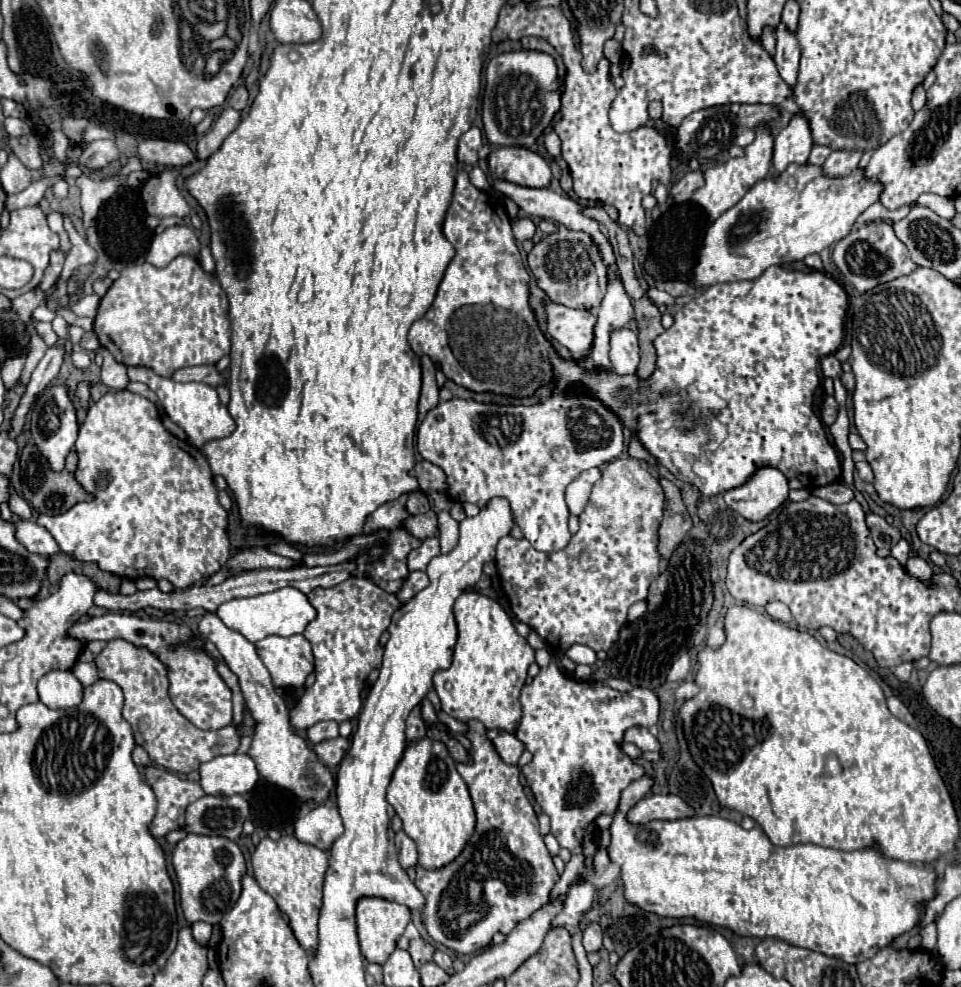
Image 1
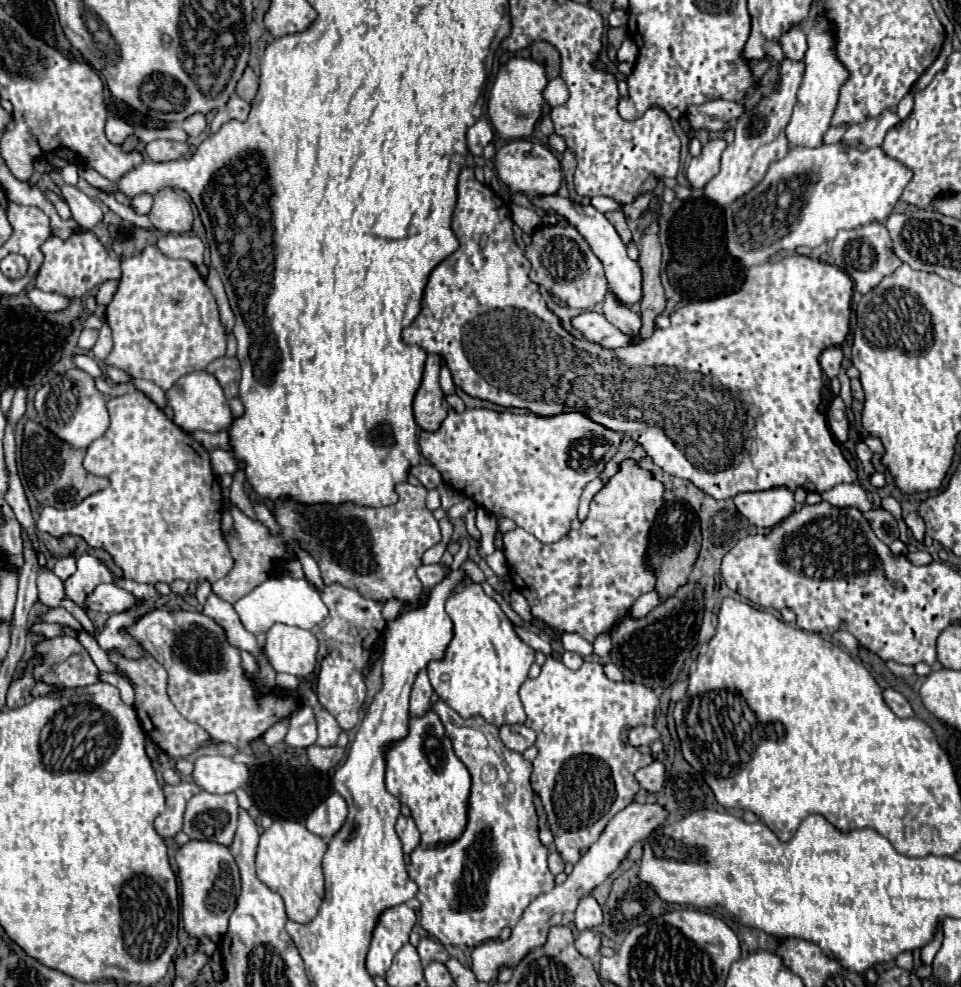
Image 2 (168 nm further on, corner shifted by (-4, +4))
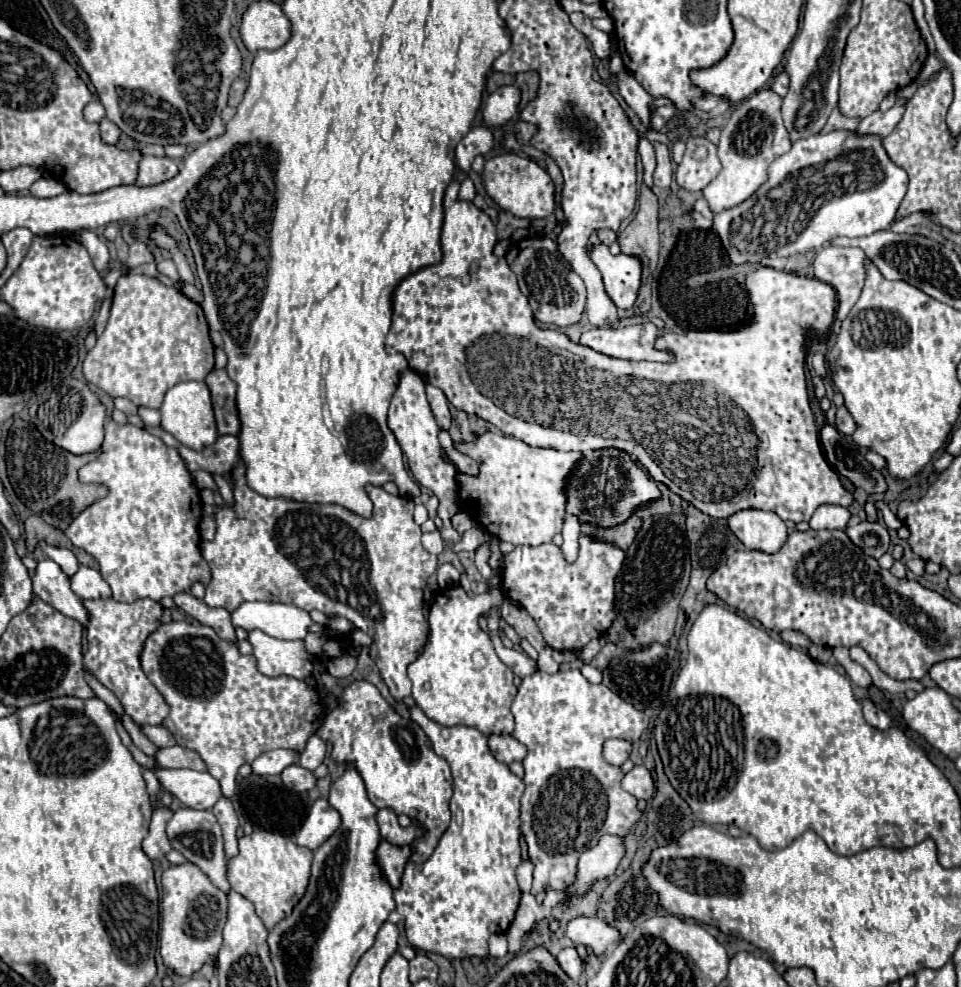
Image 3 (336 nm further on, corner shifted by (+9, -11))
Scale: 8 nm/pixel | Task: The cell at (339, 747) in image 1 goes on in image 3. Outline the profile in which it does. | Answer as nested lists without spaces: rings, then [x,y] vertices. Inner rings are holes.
[[[291,764],[281,772],[281,780],[285,784],[285,788],[295,790],[295,792],[307,792],[311,788],[315,788],[315,776],[313,772],[301,768],[299,764]]]

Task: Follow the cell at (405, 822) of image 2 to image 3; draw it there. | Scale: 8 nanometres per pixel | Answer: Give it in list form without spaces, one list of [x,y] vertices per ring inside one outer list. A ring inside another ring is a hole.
[[[389,808],[377,810],[375,820],[377,820],[377,824],[379,824],[381,836],[383,836],[385,840],[389,840],[391,844],[403,846],[403,844],[413,842],[417,836],[423,836],[423,828],[421,828],[421,824],[419,824],[417,820],[411,820],[411,826],[401,828],[399,822],[397,822],[397,814],[395,814],[393,810],[389,810]]]

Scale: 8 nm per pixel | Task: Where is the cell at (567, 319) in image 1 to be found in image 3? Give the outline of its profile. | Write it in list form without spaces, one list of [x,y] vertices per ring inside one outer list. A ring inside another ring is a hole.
[[[651,322],[631,326],[603,326],[593,328],[581,336],[581,344],[601,354],[623,358],[623,360],[651,360],[651,362],[673,362],[673,354],[655,348],[659,328]]]

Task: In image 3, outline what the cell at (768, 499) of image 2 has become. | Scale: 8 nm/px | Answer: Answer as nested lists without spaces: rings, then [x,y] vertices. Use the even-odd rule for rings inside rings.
[[[741,510],[729,516],[731,532],[749,548],[773,554],[781,550],[787,542],[787,526],[775,516],[775,512],[765,510]]]

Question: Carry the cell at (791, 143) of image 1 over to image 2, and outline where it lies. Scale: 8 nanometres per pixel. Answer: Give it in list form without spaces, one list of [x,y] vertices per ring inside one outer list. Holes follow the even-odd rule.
[[[818,17],[816,25],[808,33],[808,51],[804,55],[806,71],[804,71],[802,85],[798,89],[798,103],[794,107],[794,115],[786,127],[786,137],[788,137],[790,149],[794,149],[796,145],[804,145],[804,147],[820,147],[822,145],[822,137],[828,131],[830,117],[836,109],[838,89],[848,79],[848,71],[838,61],[836,51],[834,51],[832,31],[834,31],[832,25],[826,19]]]

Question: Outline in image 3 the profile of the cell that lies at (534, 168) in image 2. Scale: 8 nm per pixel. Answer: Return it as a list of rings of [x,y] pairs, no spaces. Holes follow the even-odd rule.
[[[507,152],[501,156],[493,156],[485,162],[483,184],[487,194],[503,208],[509,210],[517,218],[537,220],[547,218],[555,212],[555,186],[545,168],[541,168],[535,160],[527,156],[519,156],[515,152]]]

